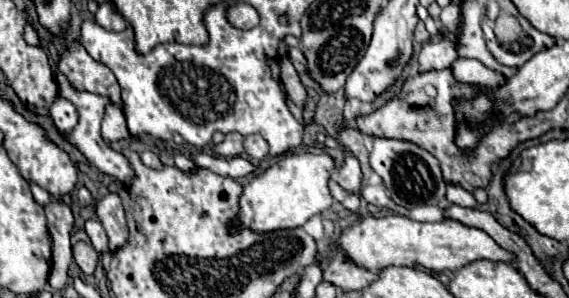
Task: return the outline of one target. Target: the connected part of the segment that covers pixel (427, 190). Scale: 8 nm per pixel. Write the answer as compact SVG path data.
M374 139L370 165L382 177L390 199L400 207L412 209L420 205L438 205L444 199L446 183L442 179L436 157L432 157L426 149L414 143L396 141L396 139Z

